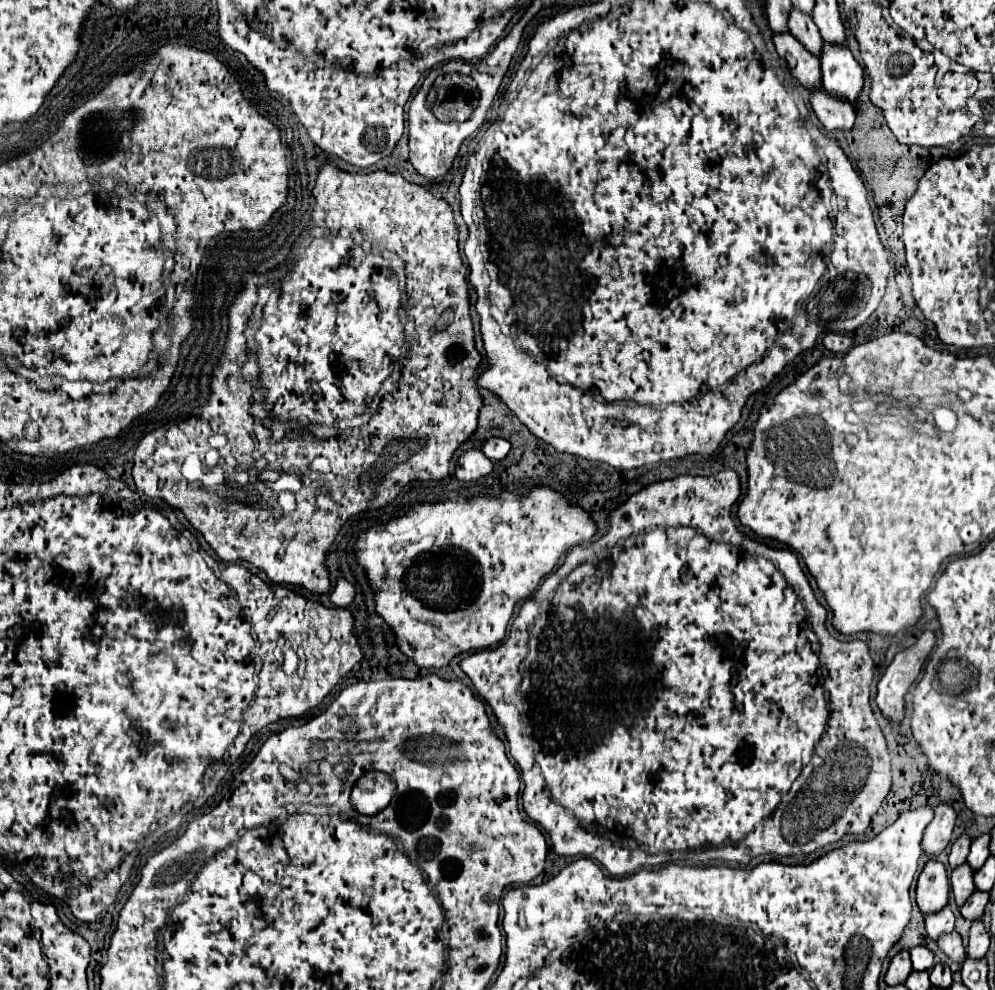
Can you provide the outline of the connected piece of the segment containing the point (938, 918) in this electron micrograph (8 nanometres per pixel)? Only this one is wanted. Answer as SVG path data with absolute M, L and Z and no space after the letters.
M948 906L942 912L928 914L924 918L926 918L926 932L932 940L938 940L942 934L950 934L950 930L954 930L954 914Z

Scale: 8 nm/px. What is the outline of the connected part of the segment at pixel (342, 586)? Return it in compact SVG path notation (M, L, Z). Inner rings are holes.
M338 578L338 582L336 582L336 586L334 586L334 590L330 592L330 602L334 604L334 606L348 606L352 600L354 600L354 586L348 582L348 580L344 580L344 578Z

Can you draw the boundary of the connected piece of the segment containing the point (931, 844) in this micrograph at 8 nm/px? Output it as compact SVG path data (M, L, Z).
M940 804L934 810L934 818L928 824L926 832L924 832L924 840L922 840L922 854L928 858L938 856L950 842L950 834L954 828L954 820L956 820L956 812L952 806L948 804Z

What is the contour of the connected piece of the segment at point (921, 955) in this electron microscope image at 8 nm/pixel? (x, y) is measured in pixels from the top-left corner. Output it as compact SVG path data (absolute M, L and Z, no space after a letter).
M916 946L910 950L910 956L912 956L912 968L914 970L932 970L934 966L934 956L928 948L924 946Z

